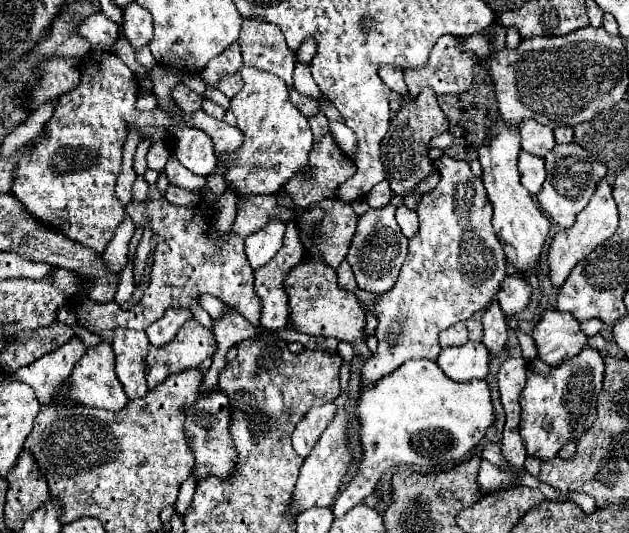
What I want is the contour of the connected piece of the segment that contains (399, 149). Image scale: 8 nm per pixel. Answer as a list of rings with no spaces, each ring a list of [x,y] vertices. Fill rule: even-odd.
[[[424,89],[416,99],[404,97],[404,103],[396,117],[390,121],[390,129],[382,141],[382,163],[386,169],[386,181],[390,183],[390,189],[404,197],[414,191],[414,187],[432,173],[432,163],[428,161],[428,149],[426,143],[448,131],[448,119],[444,117],[434,91]]]

